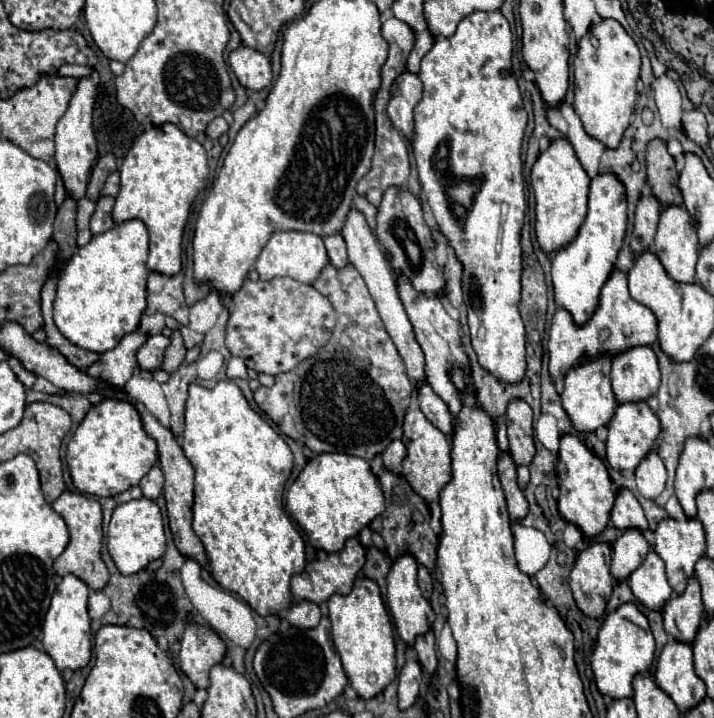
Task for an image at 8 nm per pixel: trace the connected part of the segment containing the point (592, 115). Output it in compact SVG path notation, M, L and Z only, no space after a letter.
M602 20L592 26L590 32L580 40L578 54L574 60L574 110L582 120L582 126L588 136L602 142L606 148L616 148L624 136L624 130L630 126L630 116L636 108L636 82L640 76L640 52L636 42L626 34L626 30L616 20Z

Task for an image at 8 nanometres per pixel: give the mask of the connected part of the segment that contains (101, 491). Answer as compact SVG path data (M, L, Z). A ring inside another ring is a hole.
M104 398L92 406L66 448L66 464L74 486L96 496L118 496L136 486L156 462L156 440L144 432L136 406L118 398Z

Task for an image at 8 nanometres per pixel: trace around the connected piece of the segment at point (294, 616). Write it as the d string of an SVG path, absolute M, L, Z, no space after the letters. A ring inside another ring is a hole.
M296 602L290 606L290 610L286 612L286 620L290 622L290 626L296 628L314 628L320 622L320 608L312 602Z

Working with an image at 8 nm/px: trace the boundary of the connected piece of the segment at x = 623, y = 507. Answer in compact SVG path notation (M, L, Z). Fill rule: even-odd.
M620 490L616 494L616 502L612 508L612 524L620 532L624 532L628 528L636 528L636 530L644 532L648 528L642 506L638 504L638 500L634 498L634 494L630 490Z

